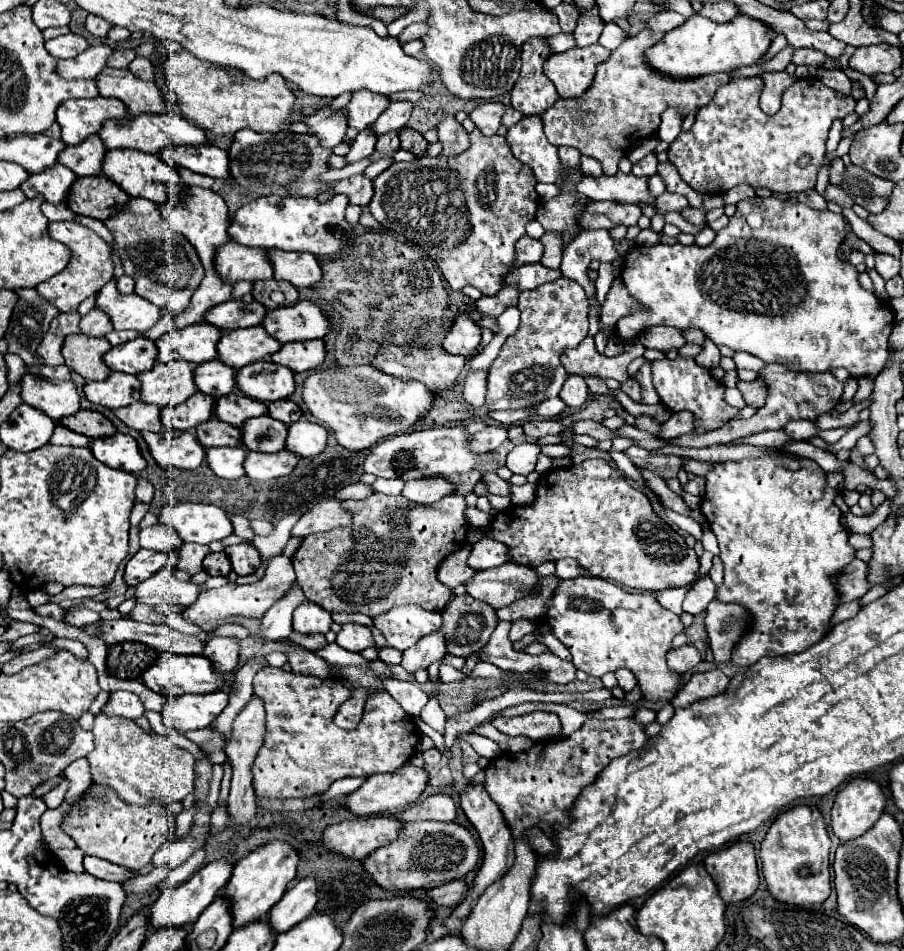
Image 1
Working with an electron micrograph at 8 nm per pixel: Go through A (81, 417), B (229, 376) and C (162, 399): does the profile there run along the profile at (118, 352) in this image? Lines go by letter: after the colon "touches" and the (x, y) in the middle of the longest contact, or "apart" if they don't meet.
A: apart
B: apart
C: touches (148, 369)

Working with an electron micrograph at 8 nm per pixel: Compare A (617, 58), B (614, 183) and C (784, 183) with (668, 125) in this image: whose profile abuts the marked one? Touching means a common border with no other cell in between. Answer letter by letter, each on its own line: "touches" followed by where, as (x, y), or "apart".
A: touches (663, 112)
B: apart
C: touches (676, 138)

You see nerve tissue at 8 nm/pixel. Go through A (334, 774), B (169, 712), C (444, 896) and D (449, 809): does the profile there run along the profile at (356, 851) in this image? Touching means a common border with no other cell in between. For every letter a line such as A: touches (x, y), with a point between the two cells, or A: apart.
A: apart
B: apart
C: apart
D: touches (399, 818)

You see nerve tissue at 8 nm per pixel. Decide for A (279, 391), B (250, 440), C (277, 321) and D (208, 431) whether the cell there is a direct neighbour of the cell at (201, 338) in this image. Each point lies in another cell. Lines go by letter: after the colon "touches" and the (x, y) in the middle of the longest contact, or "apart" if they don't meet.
A: apart
B: apart
C: apart
D: apart

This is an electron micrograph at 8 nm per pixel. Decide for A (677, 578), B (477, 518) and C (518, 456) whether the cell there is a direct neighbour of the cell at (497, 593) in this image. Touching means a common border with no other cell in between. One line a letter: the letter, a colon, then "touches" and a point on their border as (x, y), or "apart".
A: touches (521, 564)
B: apart
C: apart

